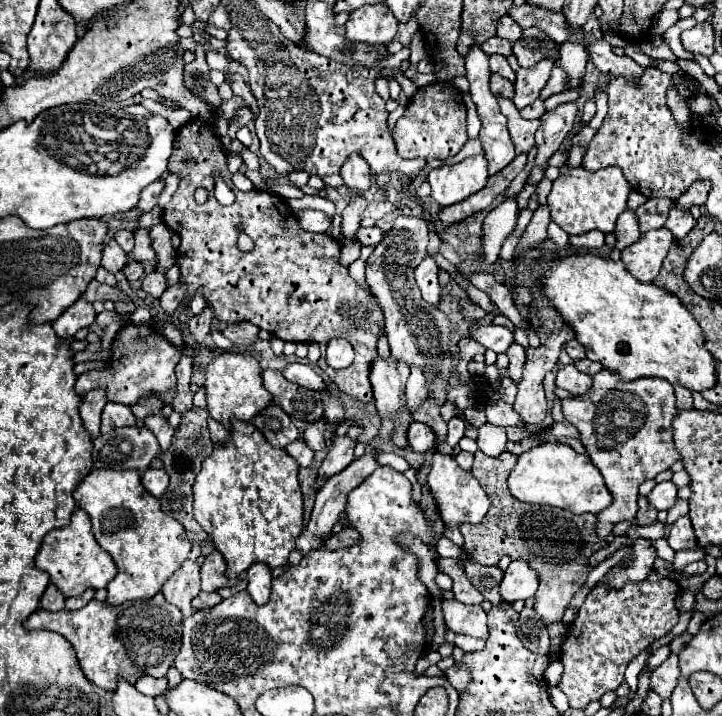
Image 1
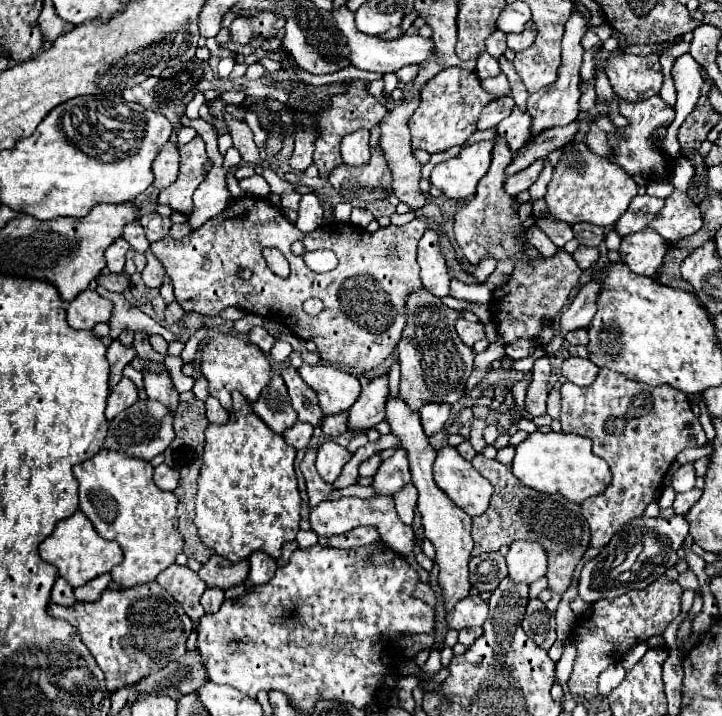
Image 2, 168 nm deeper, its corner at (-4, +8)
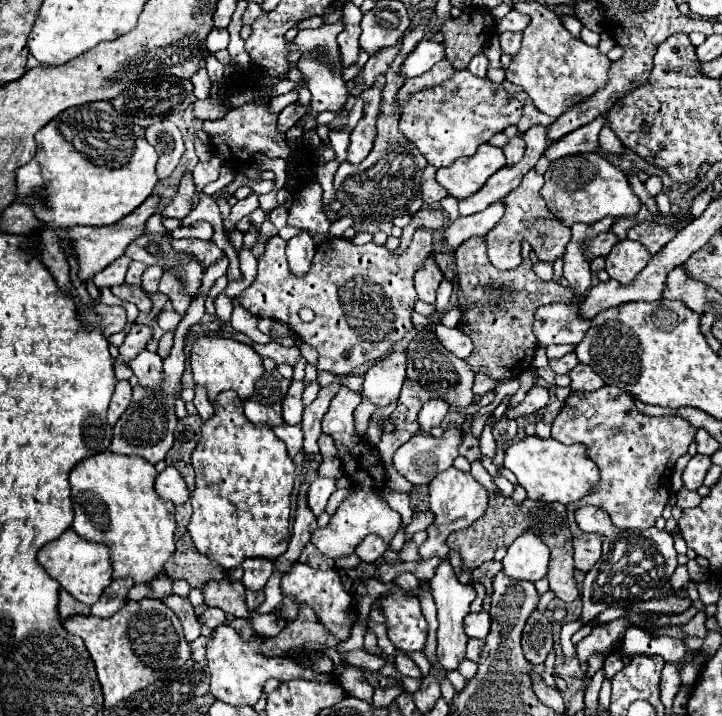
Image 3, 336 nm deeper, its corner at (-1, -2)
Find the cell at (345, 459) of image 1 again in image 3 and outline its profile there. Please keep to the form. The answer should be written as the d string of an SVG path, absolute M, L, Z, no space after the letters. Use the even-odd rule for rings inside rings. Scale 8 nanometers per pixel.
M390 352L384 360L378 360L364 374L362 396L372 400L378 408L398 400L400 388L406 380L406 352Z

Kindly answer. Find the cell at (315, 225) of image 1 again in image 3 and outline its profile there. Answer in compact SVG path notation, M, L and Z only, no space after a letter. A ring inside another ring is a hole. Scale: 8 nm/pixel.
M302 232L300 236L286 242L286 258L288 268L294 276L306 276L314 258L314 240L308 232Z

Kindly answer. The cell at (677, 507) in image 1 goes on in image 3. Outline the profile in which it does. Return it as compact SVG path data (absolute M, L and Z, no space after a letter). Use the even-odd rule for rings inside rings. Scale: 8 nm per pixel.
M682 488L678 494L676 494L676 504L682 508L682 510L688 510L688 508L694 508L700 504L700 494L694 492L694 490L688 490L688 488Z

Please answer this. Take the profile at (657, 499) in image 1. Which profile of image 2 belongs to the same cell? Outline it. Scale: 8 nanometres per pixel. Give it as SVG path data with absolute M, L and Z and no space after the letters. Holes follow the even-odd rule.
M685 464L681 466L673 478L671 478L671 488L675 492L687 492L687 490L693 490L695 486L695 472L693 472L693 466L691 464Z

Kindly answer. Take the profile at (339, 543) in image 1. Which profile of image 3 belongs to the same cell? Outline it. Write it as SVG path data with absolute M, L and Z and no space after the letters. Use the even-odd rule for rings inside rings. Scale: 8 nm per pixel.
M366 536L360 544L360 548L356 548L356 556L362 560L362 562L374 562L378 560L384 552L388 550L388 544L384 540L380 540L378 536Z

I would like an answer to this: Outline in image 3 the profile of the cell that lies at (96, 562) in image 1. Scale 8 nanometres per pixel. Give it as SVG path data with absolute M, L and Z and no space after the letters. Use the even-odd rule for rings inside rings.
M68 528L58 540L44 544L44 548L40 548L38 552L38 562L50 578L58 580L66 592L70 592L78 602L84 602L88 606L92 606L112 582L112 564L108 560L108 546L88 542L76 536L72 528Z

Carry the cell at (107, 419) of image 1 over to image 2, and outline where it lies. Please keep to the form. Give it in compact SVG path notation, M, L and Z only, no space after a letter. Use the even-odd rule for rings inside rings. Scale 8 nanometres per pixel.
M123 378L107 398L107 408L105 408L107 420L113 420L119 412L133 406L135 402L137 402L137 388L131 380Z

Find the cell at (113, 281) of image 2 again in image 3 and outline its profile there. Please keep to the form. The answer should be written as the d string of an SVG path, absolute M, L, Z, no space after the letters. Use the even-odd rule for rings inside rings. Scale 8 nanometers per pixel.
M122 284L122 286L114 286L112 294L118 296L124 302L134 302L138 306L140 312L150 312L152 308L152 300L150 296L142 290L142 286L130 286L130 284Z

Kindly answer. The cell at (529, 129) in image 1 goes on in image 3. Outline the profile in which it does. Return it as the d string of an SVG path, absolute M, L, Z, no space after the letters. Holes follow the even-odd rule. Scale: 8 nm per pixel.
M522 136L512 138L510 144L504 146L506 166L514 166L514 164L518 164L518 162L522 160L522 156L524 156L524 148L526 148L526 144L524 144L524 138L522 138Z

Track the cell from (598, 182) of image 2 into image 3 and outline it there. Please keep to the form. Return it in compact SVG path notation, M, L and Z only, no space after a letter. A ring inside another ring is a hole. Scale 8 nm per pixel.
M596 152L572 154L550 162L544 180L546 184L542 186L540 196L544 196L548 208L564 226L572 226L576 222L594 224L606 216L634 218L640 210L640 200L632 192L628 176Z

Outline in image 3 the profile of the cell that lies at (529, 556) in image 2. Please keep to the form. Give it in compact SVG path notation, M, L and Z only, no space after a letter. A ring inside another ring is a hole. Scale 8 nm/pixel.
M530 530L518 536L504 556L504 574L514 580L530 580L536 582L546 576L550 550L548 546Z

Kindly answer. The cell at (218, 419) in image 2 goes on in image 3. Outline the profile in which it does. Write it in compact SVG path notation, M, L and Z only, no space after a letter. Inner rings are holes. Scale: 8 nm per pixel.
M196 386L194 392L196 392L196 396L194 396L192 402L194 402L194 406L196 406L200 418L202 418L202 420L208 420L208 418L214 414L214 408L212 408L208 396L206 396L206 390L204 390L202 386Z

